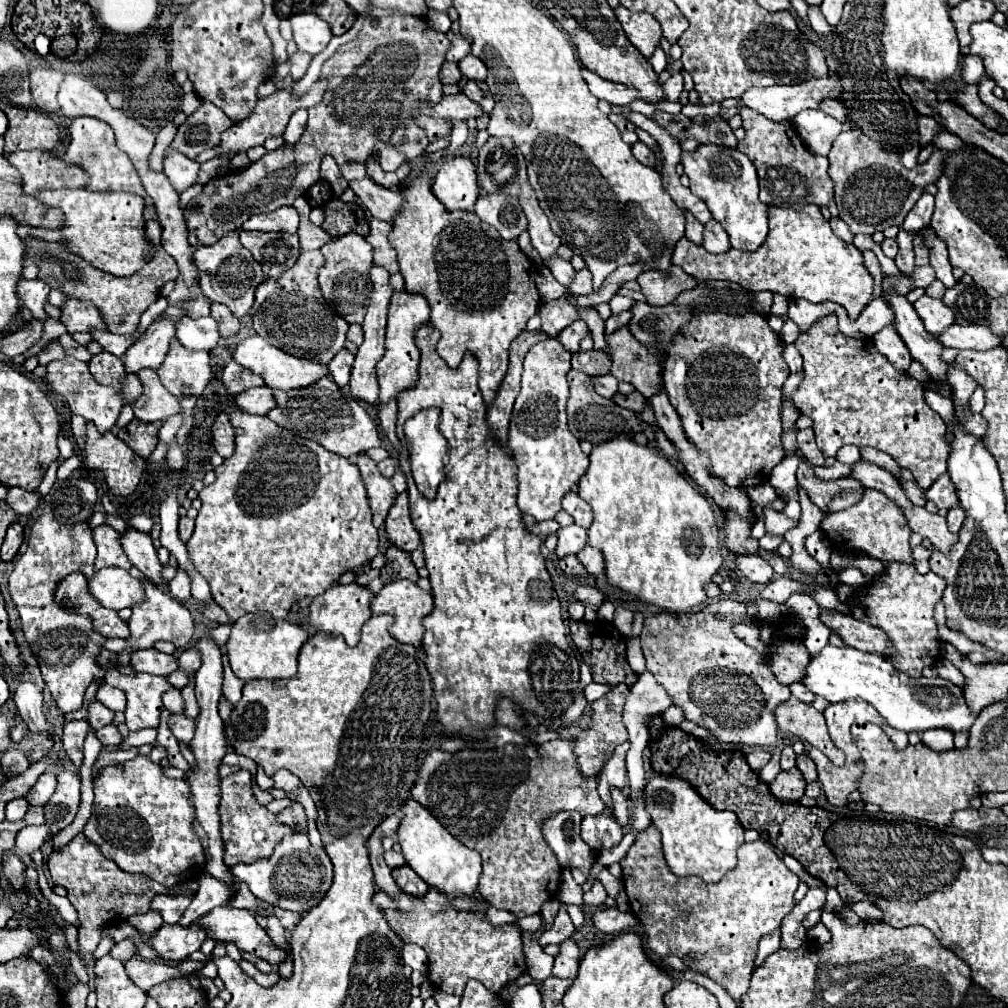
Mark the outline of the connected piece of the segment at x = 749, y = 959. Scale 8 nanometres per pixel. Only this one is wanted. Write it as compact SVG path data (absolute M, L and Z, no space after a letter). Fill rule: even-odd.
M655 826L641 830L635 836L633 846L627 856L621 860L623 868L623 884L629 896L631 912L641 920L647 936L647 946L659 956L679 956L691 970L709 976L717 984L721 984L733 1000L739 1000L749 986L749 978L755 968L755 954L759 946L759 938L777 930L781 920L793 910L793 894L797 892L799 878L783 864L783 858L771 844L765 840L745 842L739 848L739 864L717 884L707 884L699 876L679 878L675 876L663 856L661 836Z

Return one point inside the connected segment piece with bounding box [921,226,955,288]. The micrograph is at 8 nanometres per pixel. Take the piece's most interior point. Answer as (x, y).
(939, 257)

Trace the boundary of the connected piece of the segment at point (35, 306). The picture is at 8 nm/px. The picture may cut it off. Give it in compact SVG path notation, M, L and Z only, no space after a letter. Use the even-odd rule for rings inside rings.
M23 280L17 286L17 294L23 300L23 304L31 310L33 318L37 320L47 320L49 316L43 310L43 304L47 302L47 294L49 294L49 286L43 280Z

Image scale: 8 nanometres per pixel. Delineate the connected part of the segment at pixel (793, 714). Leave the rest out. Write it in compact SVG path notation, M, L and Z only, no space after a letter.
M791 696L789 700L777 706L775 720L781 732L793 734L801 742L819 748L835 766L845 764L845 754L829 738L823 714L817 712L813 706L803 704Z

